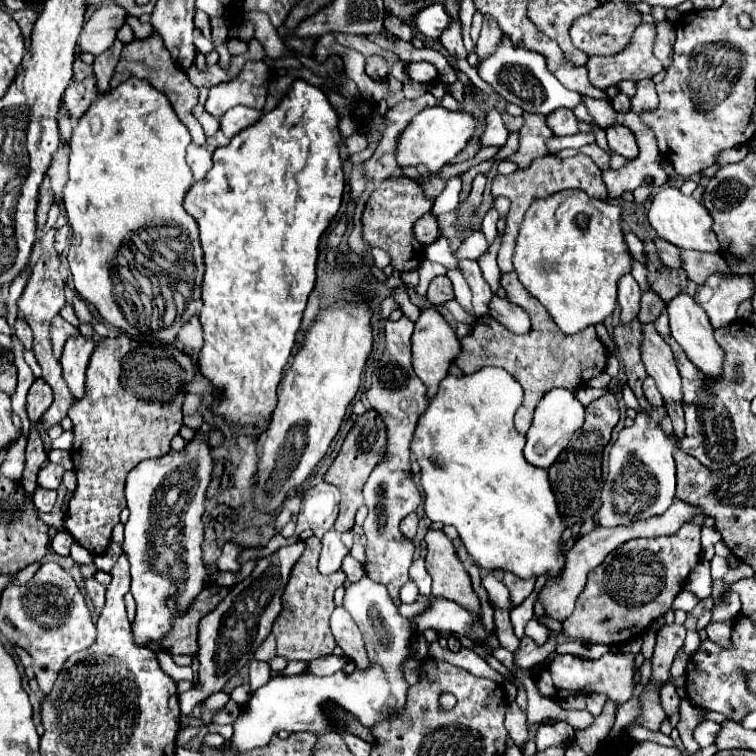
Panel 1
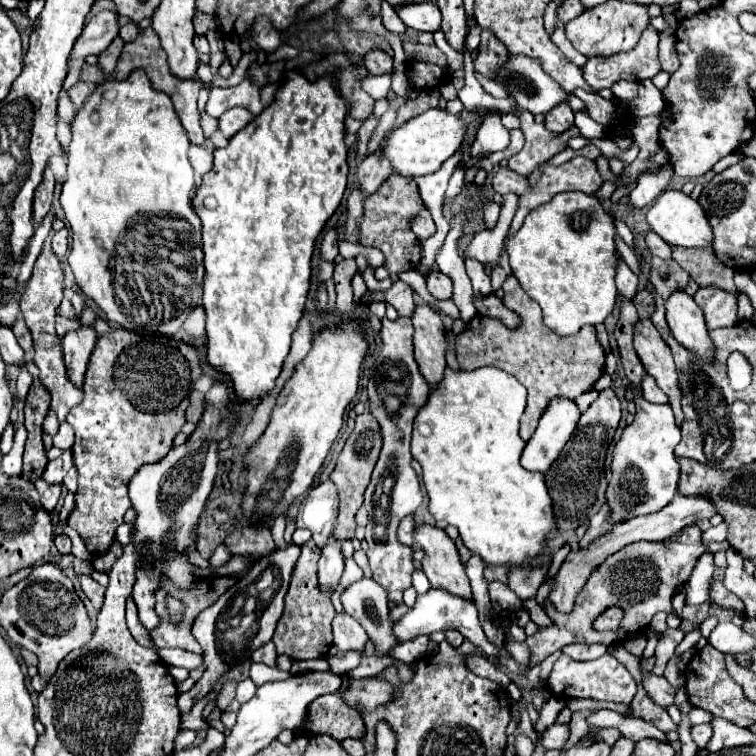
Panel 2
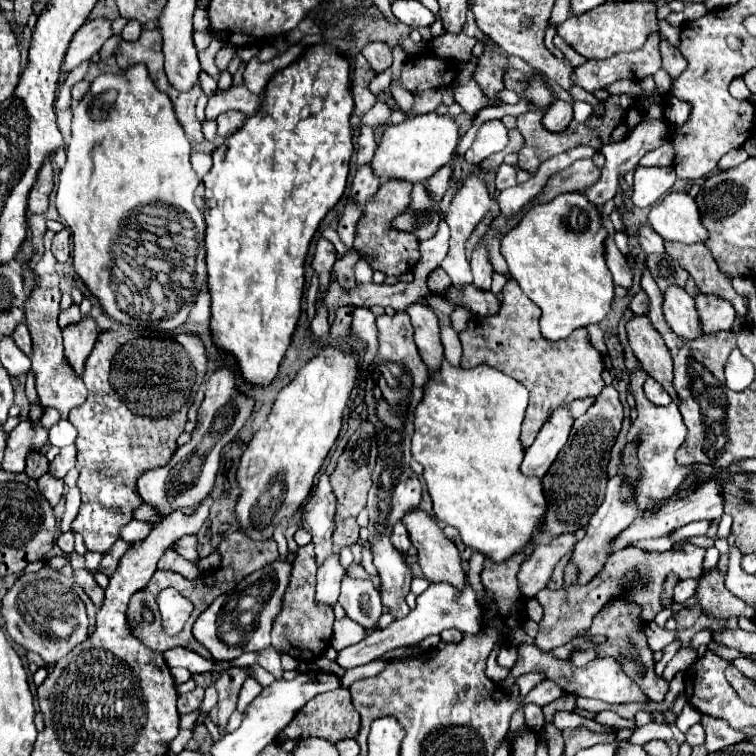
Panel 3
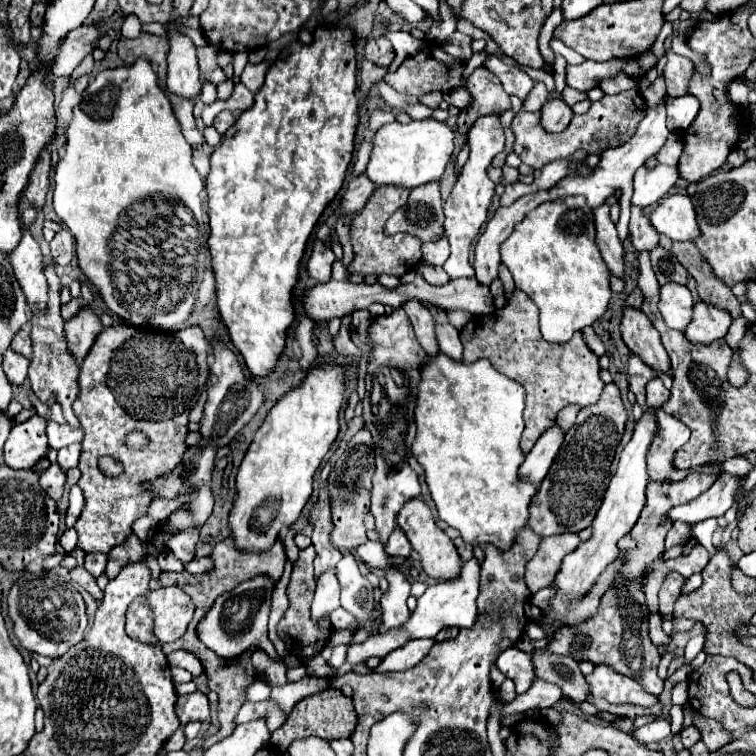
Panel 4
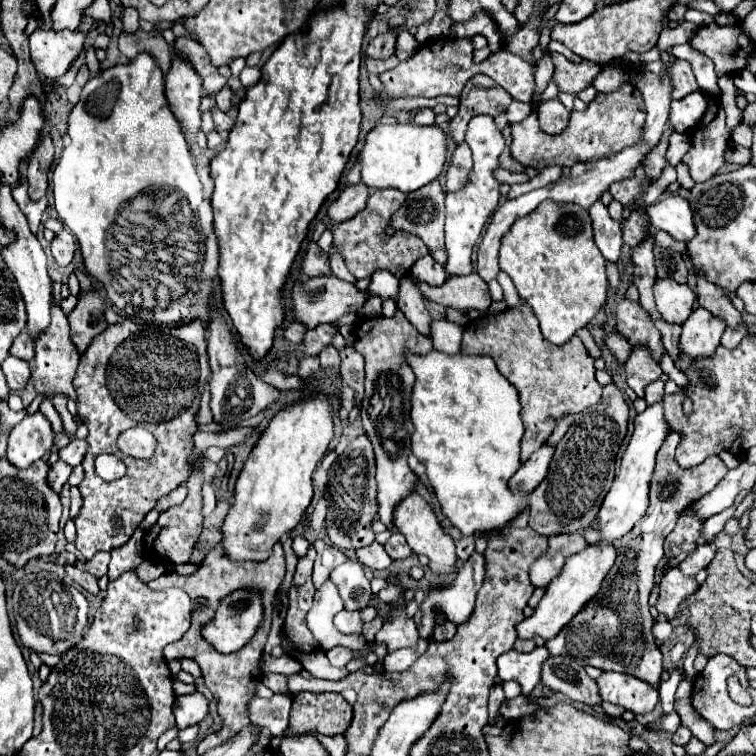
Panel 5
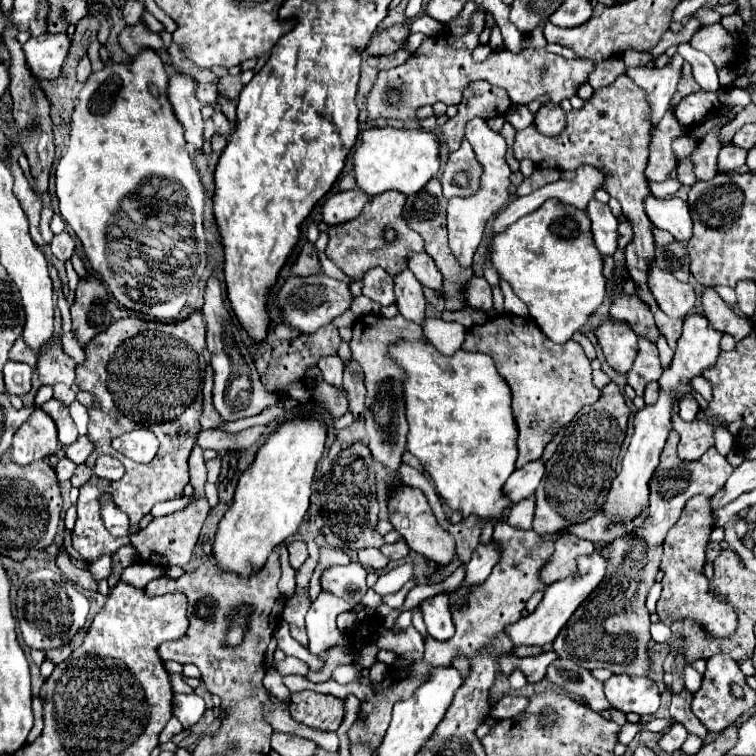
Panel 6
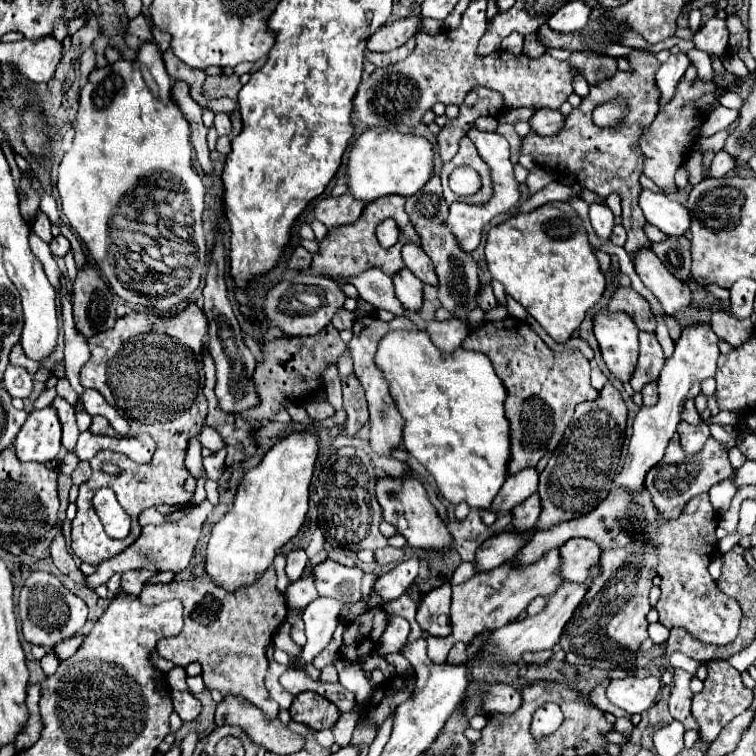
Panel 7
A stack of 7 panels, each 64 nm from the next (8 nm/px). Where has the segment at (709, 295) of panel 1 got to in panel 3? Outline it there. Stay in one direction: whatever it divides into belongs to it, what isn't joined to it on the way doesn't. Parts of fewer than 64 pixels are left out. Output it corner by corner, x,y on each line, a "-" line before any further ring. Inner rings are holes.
698,294
696,296
696,312
698,312
698,318
700,318
702,334
726,332
726,330
732,328
734,308
728,300

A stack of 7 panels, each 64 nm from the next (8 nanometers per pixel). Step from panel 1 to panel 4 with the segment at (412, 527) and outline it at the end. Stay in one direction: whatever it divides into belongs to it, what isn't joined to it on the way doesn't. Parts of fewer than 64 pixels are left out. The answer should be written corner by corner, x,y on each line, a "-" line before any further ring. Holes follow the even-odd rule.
396,528
396,530
392,532
392,536
390,536
388,542
384,544
384,548
386,548
386,554
398,556
398,558
410,558
410,552
412,552
410,542
408,542
408,538
404,536
404,532
402,532
400,528

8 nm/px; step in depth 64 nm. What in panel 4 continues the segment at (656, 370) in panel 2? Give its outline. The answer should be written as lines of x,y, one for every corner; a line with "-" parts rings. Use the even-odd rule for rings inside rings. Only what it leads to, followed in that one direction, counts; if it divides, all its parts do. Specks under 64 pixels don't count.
624,306
624,316
620,322
622,340
626,346
638,354
648,366
666,372
670,368
668,354
660,342
658,330
652,326
648,316
644,316
642,310
636,310
632,306

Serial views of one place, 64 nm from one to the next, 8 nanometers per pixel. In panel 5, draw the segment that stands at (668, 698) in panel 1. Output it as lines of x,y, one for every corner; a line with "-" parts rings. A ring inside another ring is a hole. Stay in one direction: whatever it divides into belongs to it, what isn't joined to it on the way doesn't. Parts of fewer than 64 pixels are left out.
670,434
666,438
666,442
662,444
660,452
658,452
658,464
654,470
654,476
650,480
650,506
644,514
644,518
638,520
638,524
622,538
622,548
618,550
616,556
616,564
610,568
608,576
604,578
604,584
600,586
600,592
584,604
584,608
560,630
558,636
554,636
552,640
546,642
546,648
552,656
568,656
572,660
576,660
580,666
596,666
600,670
612,670
612,672
624,672
624,674
632,674
636,678
642,678
646,682
650,682
654,688
660,686
660,672
662,672
662,654
656,646
656,640
652,636
652,616
648,610
648,598
650,592
654,588
654,574
656,574
656,566
664,556
664,540
666,536
672,532
672,528
676,526
678,514
692,504
694,500
700,500
700,496
708,494
712,488
716,488
716,482
720,482
726,474
728,468
726,464
720,460
720,456
708,456
708,460
704,460
702,464
698,464
696,468
680,468
680,464
676,464
674,460
674,450
678,446
678,436

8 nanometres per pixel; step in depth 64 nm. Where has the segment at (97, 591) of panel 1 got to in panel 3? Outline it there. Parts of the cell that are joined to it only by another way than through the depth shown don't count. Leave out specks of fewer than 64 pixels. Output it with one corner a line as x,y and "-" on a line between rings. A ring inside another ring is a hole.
78,568
74,570
74,580
84,588
84,592
92,598
92,602
96,606
102,606
102,598
104,598
104,590
96,584
94,576
86,570
86,568

